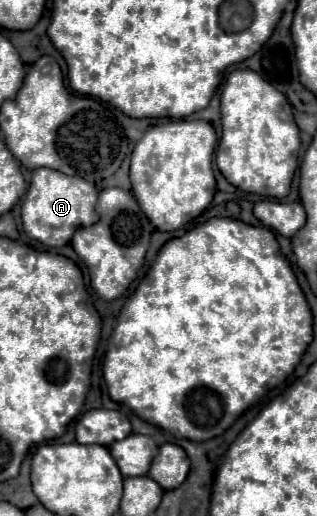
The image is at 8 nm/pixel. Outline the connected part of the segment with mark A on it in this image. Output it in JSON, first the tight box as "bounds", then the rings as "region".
{"bounds":[22,168,98,248],"region":[[[36,168],[22,202],[24,232],[48,248],[66,246],[78,228],[86,228],[98,222],[98,214],[94,212],[96,200],[98,190],[92,182],[80,176],[66,176],[52,168]]]}

